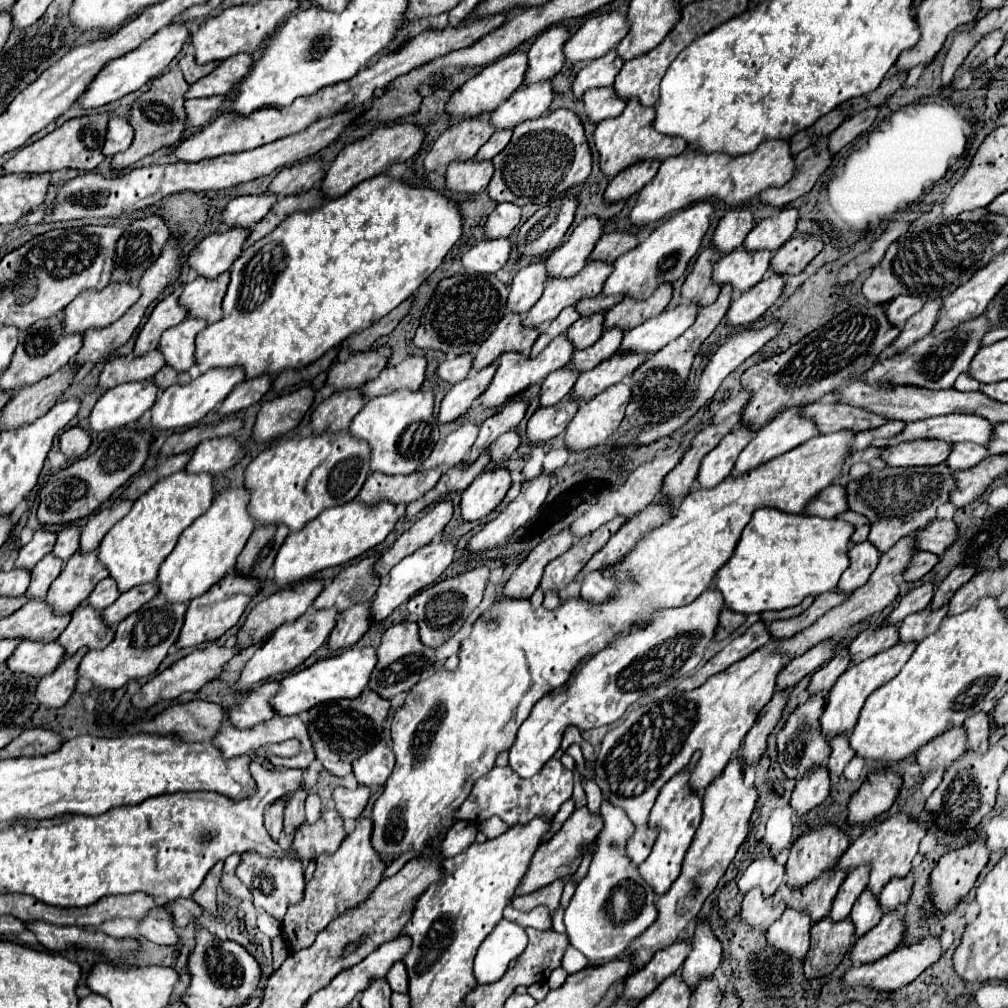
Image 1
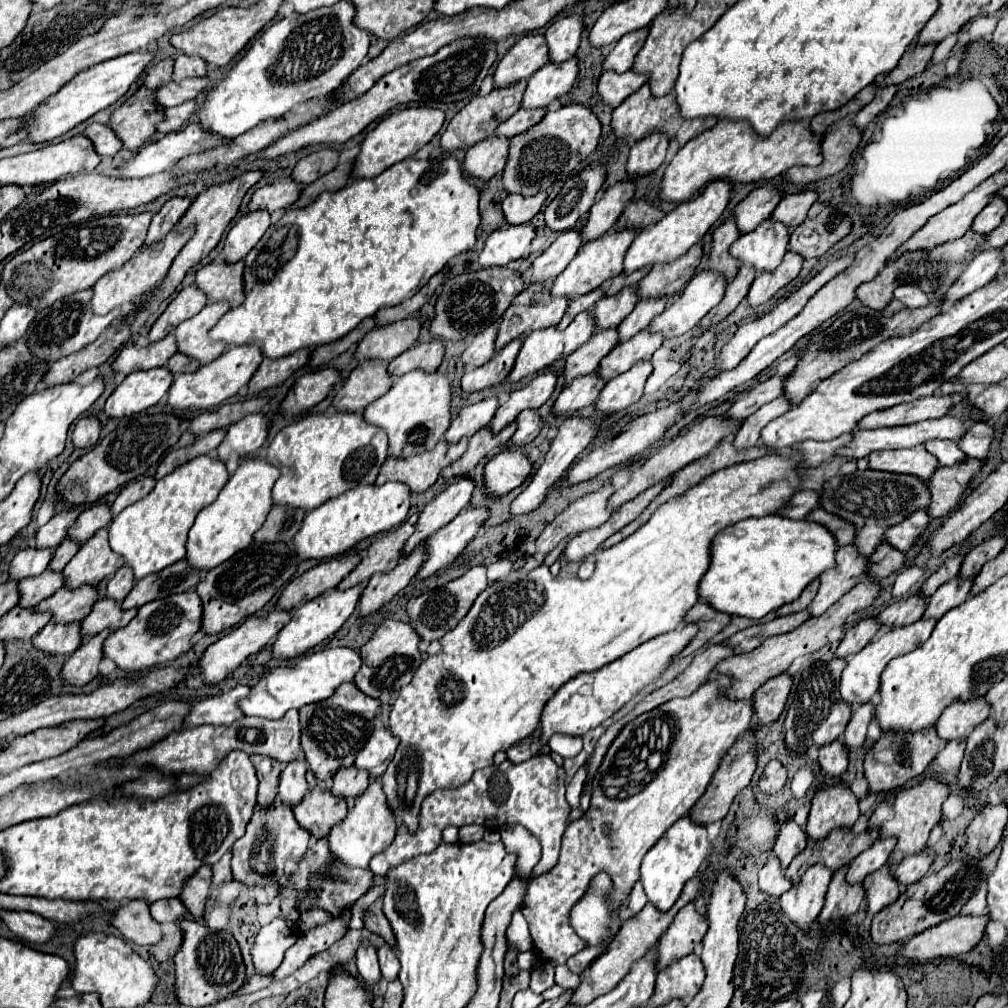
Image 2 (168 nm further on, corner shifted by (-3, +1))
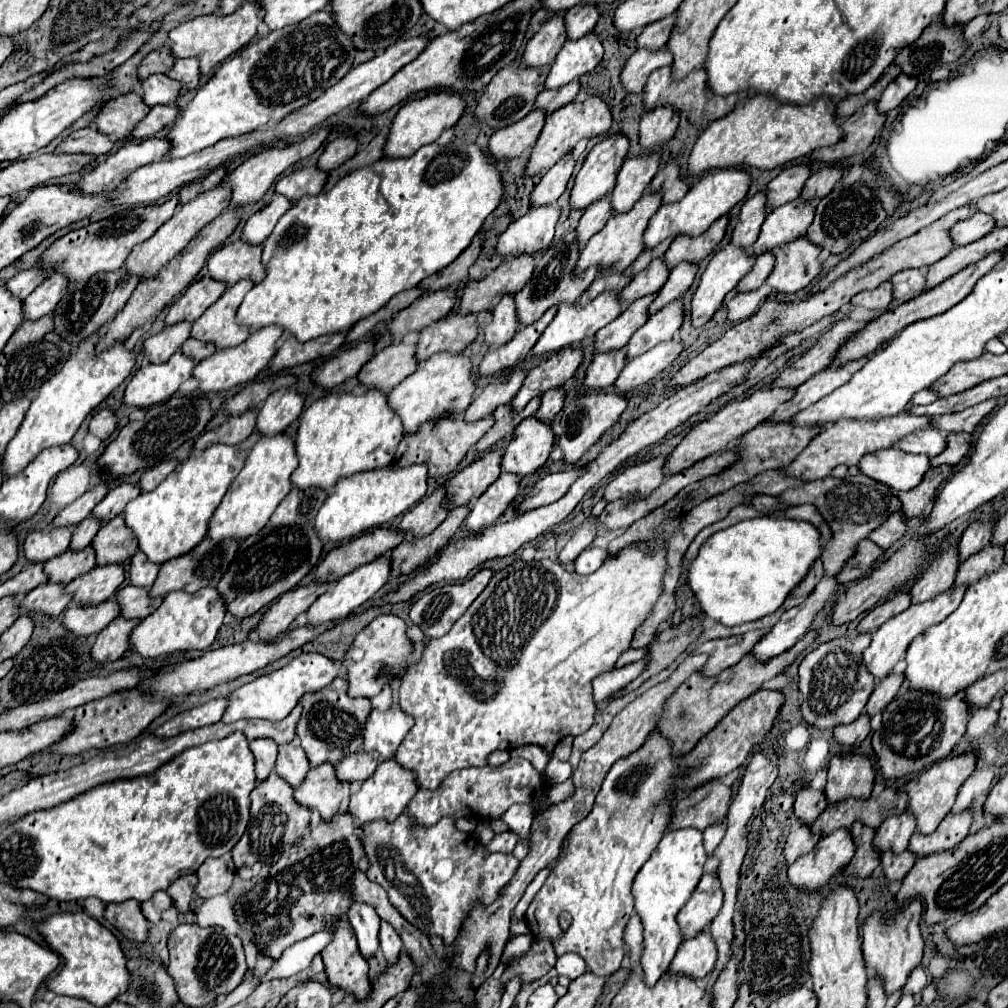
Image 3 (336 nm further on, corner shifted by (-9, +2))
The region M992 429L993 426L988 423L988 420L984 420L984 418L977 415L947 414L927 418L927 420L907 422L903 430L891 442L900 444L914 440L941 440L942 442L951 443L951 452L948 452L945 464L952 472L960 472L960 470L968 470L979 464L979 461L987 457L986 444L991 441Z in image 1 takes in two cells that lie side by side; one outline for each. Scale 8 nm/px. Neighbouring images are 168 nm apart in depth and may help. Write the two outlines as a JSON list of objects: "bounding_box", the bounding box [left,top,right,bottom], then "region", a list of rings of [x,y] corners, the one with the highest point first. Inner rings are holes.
[{"bounding_box":[891,414,993,446],"region":[[[947,414],[927,420],[911,421],[891,440],[895,444],[914,440],[941,440],[957,444],[972,442],[986,446],[991,441],[993,426],[977,415]]]},{"bounding_box":[945,442,987,472],"region":[[[959,442],[951,446],[945,464],[952,472],[960,472],[979,464],[979,461],[984,460],[987,455],[986,446],[972,442]]]}]

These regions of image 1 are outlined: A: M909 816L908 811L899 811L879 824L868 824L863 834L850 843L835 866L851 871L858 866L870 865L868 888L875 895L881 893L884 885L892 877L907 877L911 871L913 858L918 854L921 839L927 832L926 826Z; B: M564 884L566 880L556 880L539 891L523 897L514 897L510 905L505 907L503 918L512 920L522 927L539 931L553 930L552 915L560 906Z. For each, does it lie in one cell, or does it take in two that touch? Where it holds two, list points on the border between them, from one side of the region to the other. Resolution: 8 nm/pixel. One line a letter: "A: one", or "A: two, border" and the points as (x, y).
A: one
B: two, border (510, 905), (526, 911), (536, 905), (545, 904), (552, 914)

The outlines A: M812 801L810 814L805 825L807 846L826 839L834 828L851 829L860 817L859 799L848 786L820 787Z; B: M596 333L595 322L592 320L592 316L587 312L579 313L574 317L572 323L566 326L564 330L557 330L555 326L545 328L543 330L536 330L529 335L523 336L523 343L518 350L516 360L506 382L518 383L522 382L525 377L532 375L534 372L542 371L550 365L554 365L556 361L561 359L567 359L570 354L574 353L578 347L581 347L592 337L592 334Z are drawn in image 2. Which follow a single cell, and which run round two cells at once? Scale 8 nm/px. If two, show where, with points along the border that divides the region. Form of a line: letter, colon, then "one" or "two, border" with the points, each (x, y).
A: one
B: one

